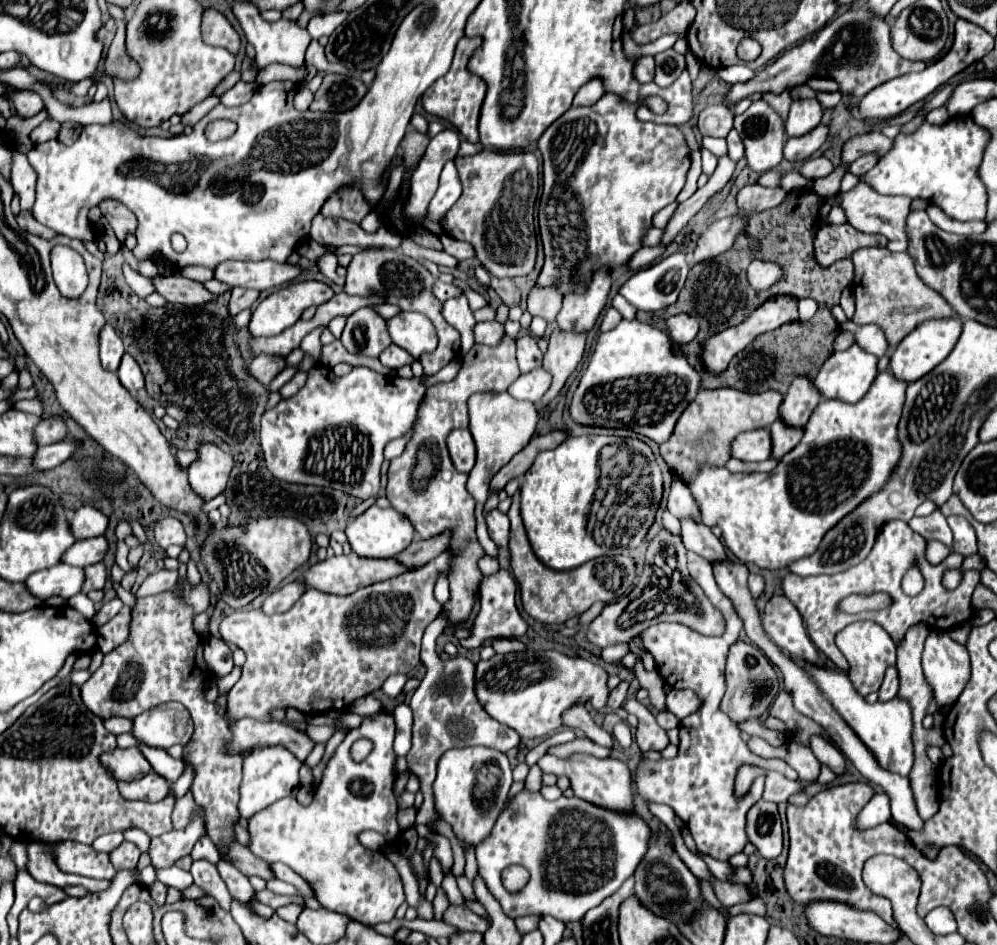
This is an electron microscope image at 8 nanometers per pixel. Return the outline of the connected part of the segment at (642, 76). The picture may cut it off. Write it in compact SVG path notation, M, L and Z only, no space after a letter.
M643 56L635 66L635 78L639 82L653 82L653 72L655 72L653 56Z

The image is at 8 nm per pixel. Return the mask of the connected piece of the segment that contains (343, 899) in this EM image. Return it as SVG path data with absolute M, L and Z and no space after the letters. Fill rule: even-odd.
M379 710L365 716L365 722L361 722L359 728L349 730L335 756L329 760L309 806L300 805L292 797L282 799L249 818L247 826L247 848L257 858L269 864L287 864L313 884L323 908L343 912L351 920L367 926L389 922L395 916L395 910L403 904L403 886L395 866L381 852L367 850L357 840L359 832L375 830L385 836L389 846L399 846L401 842L403 830L397 824L399 808L391 788L397 778L393 736L395 722L389 712ZM359 738L371 740L373 750L361 764L355 764L349 756L349 748Z

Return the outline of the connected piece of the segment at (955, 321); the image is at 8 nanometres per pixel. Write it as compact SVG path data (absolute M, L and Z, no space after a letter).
M951 316L945 320L925 320L921 322L913 332L909 332L909 336L905 340L901 340L901 344L893 350L891 354L891 364L889 370L895 374L895 378L905 380L905 382L913 382L919 380L921 376L925 376L929 370L933 370L939 362L943 362L943 358L953 350L953 346L959 340L961 334L961 318Z

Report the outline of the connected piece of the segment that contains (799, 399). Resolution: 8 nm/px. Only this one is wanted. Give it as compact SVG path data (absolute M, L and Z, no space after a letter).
M797 376L791 382L781 404L781 418L789 426L805 426L813 408L821 402L821 394L813 388L813 380L807 376Z

